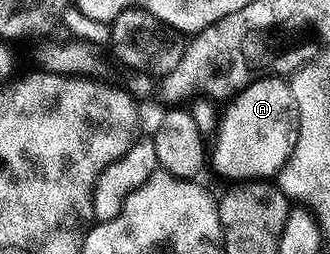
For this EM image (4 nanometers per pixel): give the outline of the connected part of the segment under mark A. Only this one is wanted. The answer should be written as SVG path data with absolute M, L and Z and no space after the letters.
M281 77L251 81L222 110L219 127L209 145L209 165L227 183L250 183L274 178L291 158L299 135L299 116L290 84Z

